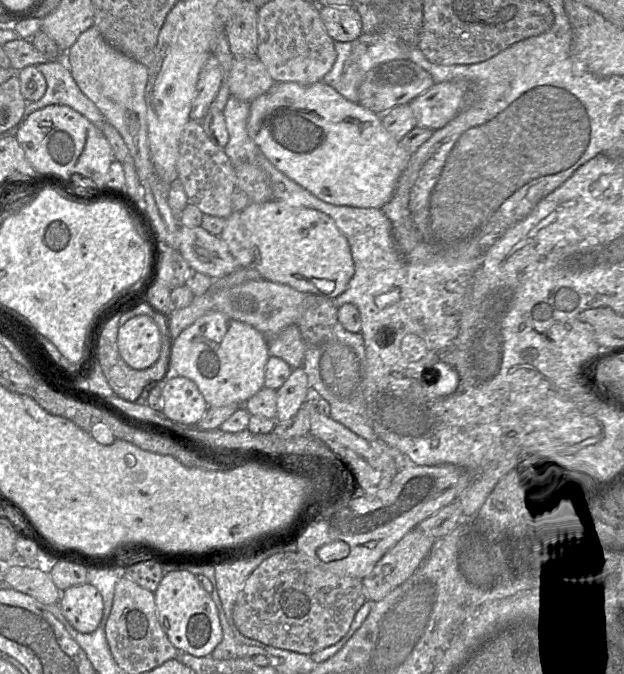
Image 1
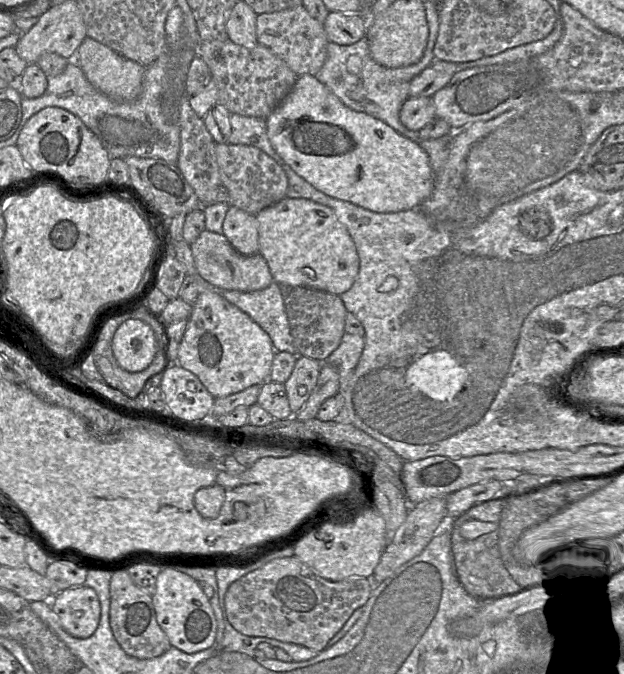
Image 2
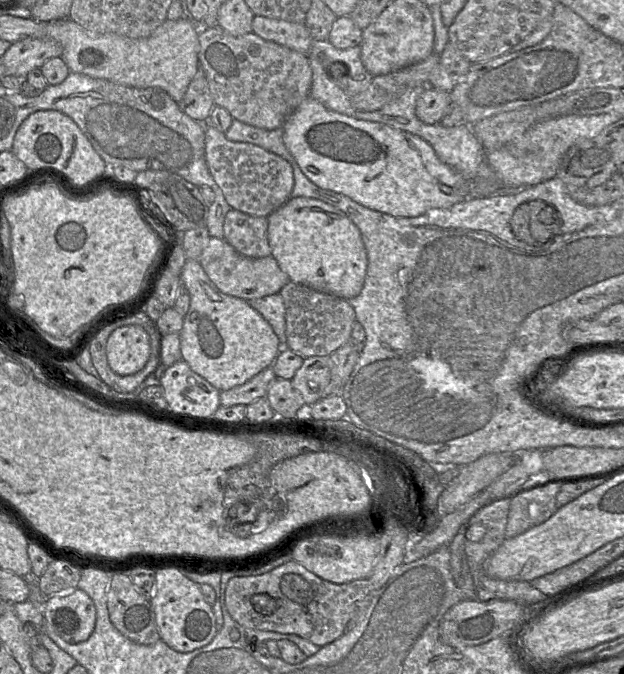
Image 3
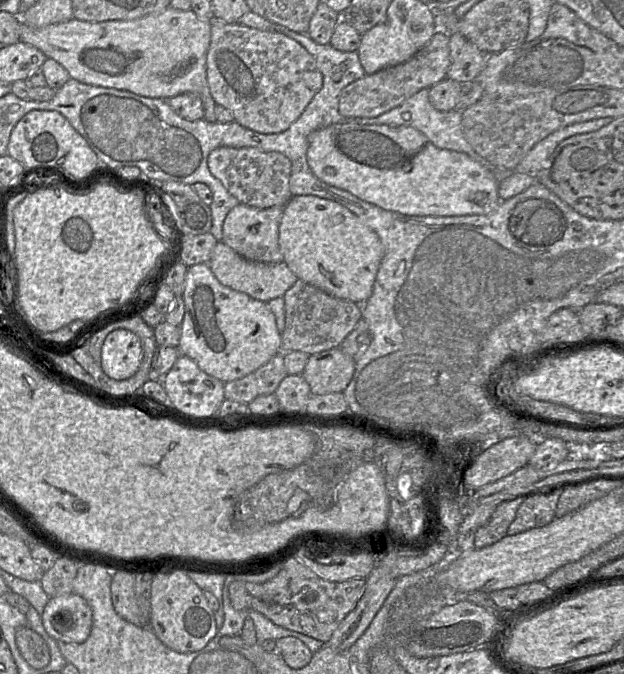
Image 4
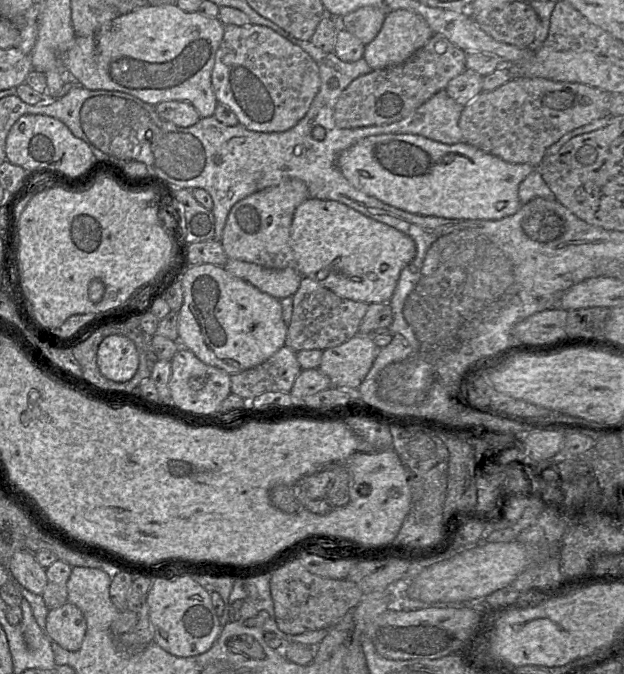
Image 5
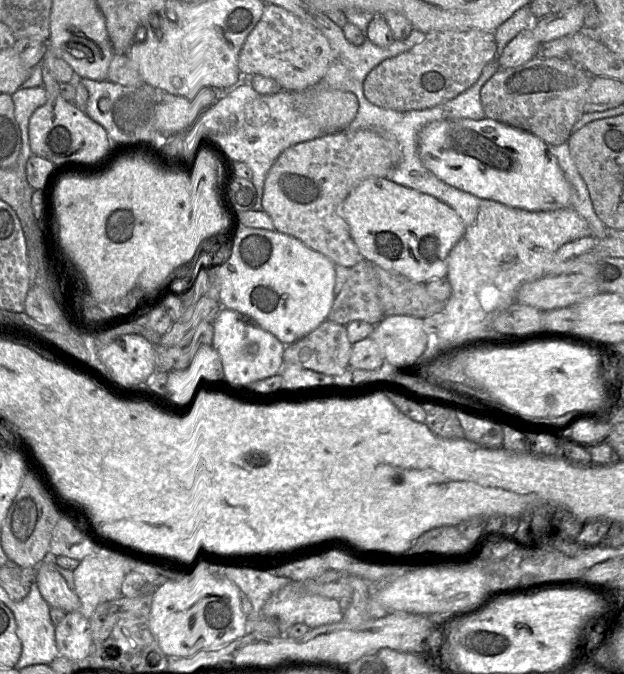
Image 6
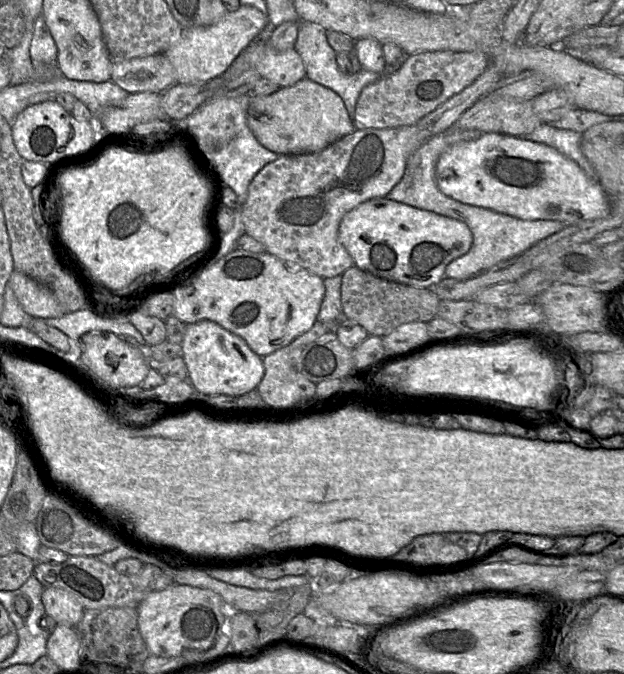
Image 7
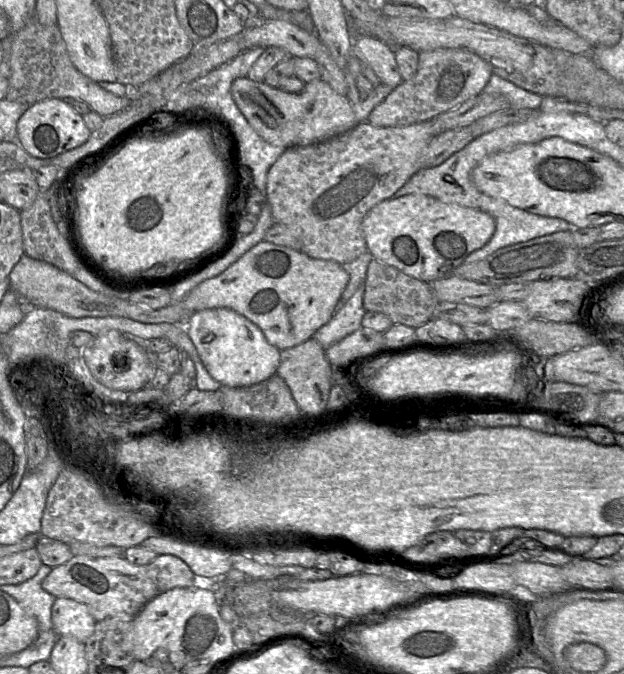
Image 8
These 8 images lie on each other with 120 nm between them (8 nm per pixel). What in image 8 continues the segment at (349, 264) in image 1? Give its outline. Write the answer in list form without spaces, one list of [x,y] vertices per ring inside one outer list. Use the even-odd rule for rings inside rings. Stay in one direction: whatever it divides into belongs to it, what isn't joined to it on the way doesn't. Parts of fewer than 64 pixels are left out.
[[[409,194],[381,201],[368,212],[362,226],[367,251],[372,254],[374,259],[426,283],[432,283],[451,275],[469,254],[490,241],[496,229],[495,219],[486,212],[445,203],[423,194]]]

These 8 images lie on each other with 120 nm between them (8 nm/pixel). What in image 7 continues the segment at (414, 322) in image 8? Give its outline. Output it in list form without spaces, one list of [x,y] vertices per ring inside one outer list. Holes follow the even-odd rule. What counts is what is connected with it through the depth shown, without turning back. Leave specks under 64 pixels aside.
[[[357,266],[342,274],[343,318],[356,321],[369,335],[383,337],[409,322],[425,322],[437,317],[440,299],[432,289],[408,286],[376,276]]]

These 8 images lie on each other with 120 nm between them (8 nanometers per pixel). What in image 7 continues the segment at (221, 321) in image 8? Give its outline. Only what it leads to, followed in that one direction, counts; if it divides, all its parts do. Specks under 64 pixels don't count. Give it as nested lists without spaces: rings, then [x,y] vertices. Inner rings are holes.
[[[209,320],[186,324],[182,357],[188,368],[188,380],[200,394],[240,396],[257,389],[264,376],[263,357],[243,337]]]

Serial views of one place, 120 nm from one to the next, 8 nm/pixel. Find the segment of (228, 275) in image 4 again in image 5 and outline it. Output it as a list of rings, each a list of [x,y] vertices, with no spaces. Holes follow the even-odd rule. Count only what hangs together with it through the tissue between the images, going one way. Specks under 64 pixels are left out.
[[[228,259],[224,268],[270,296],[283,299],[293,296],[302,280],[296,269],[271,269],[250,262]]]

